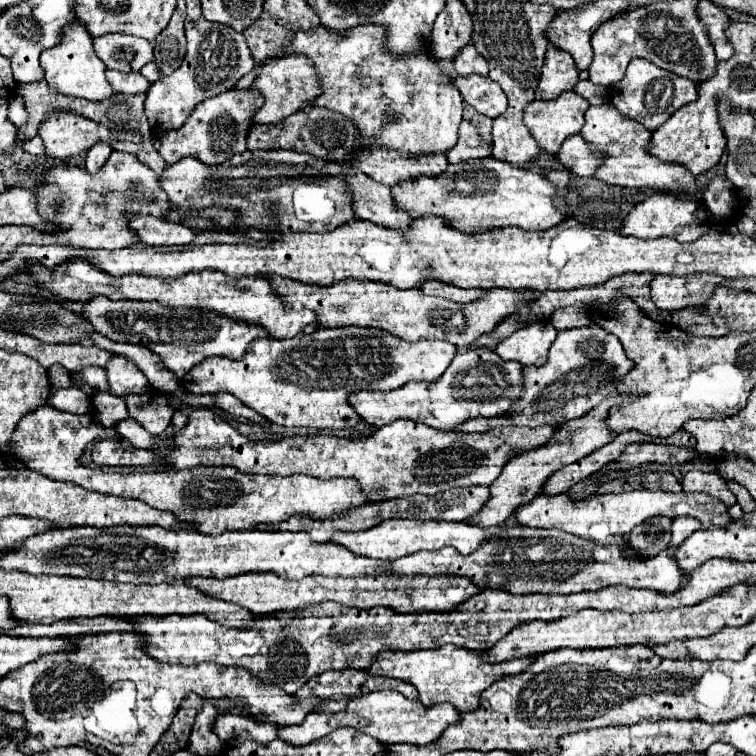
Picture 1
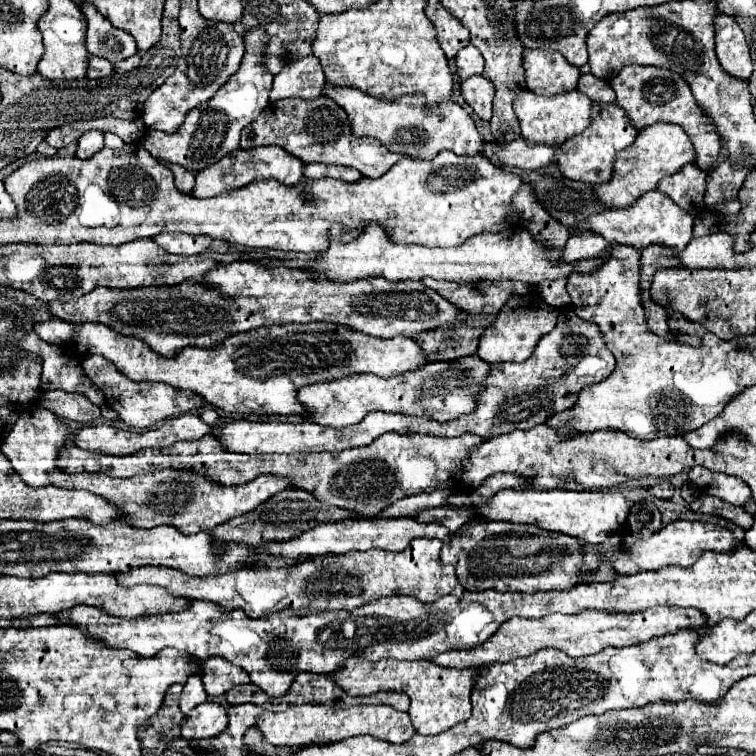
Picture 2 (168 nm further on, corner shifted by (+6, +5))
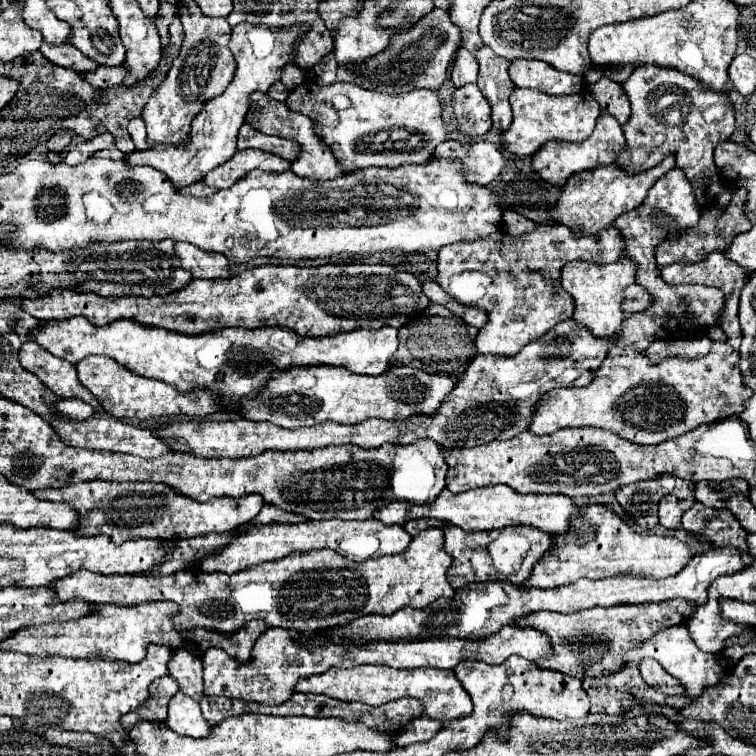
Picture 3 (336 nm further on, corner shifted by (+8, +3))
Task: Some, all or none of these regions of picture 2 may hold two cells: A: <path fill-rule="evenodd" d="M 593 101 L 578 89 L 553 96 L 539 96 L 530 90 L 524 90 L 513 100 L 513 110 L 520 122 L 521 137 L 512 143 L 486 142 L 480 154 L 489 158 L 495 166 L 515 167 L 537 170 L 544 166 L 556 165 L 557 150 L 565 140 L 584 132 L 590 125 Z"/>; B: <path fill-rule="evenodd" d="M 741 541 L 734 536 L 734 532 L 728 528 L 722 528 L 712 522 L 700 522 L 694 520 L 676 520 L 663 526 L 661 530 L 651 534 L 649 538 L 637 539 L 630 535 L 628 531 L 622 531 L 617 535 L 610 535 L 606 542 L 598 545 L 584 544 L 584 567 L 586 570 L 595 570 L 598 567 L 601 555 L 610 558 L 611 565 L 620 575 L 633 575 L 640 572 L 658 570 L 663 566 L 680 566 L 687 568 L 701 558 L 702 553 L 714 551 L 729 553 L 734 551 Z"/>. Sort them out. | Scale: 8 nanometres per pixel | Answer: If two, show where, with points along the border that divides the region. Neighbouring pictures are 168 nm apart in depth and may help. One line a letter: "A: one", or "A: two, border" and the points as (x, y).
A: two, border (520, 137), (529, 142), (558, 145)
B: one

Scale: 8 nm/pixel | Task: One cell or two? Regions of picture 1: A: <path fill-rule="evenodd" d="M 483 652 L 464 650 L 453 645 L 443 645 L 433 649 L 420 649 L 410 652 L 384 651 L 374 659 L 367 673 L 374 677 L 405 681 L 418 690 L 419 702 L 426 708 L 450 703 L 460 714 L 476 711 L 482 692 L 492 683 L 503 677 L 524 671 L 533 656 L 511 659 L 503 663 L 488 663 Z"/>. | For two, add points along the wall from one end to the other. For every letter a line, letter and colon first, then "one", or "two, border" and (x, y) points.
A: one

